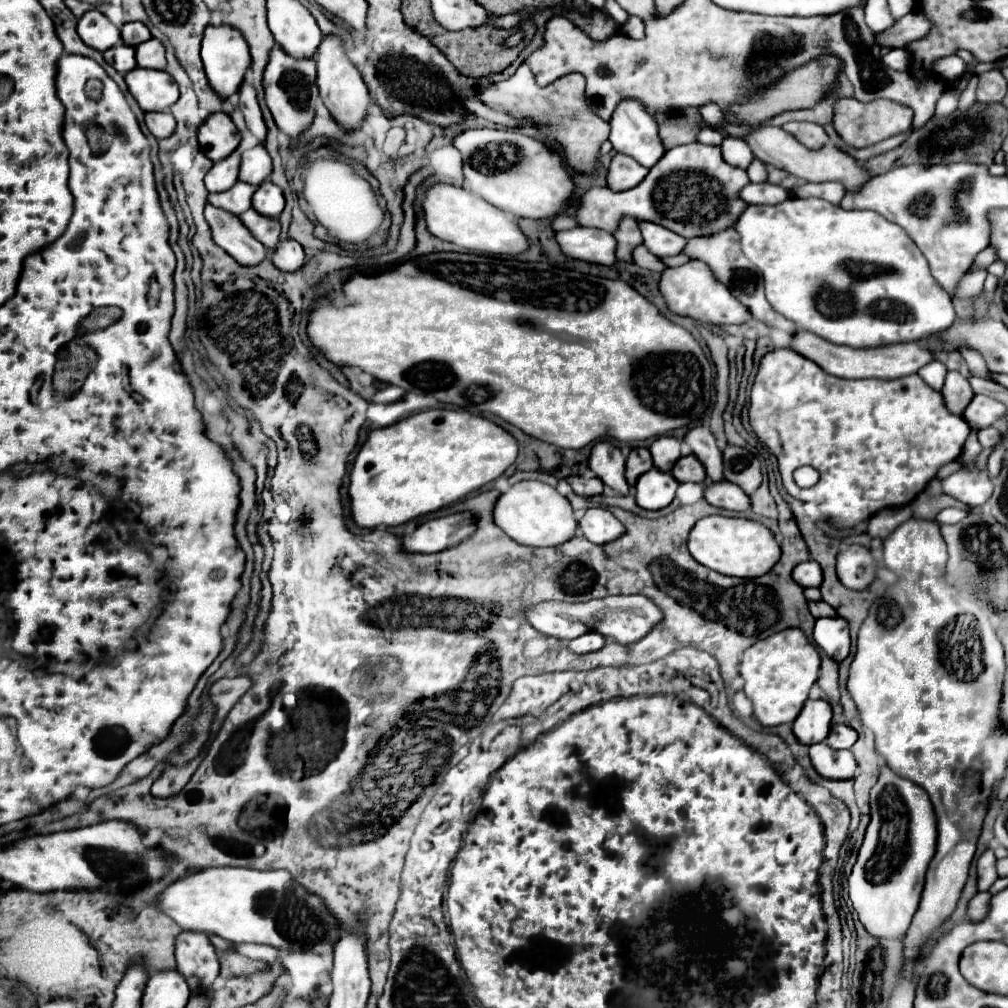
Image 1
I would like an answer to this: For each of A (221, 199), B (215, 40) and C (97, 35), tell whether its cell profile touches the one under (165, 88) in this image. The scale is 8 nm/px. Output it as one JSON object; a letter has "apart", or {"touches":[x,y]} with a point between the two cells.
{"A":"apart","B":"apart","C":"apart"}

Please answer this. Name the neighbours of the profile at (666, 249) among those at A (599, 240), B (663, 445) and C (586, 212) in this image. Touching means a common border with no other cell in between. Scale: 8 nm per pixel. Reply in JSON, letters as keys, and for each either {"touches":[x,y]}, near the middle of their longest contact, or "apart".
{"A":"apart","B":"apart","C":{"touches":[664,227]}}

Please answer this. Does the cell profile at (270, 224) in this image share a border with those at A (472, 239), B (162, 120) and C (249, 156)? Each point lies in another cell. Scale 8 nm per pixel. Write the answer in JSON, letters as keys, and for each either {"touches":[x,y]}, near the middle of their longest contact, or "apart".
{"A":"apart","B":"apart","C":"apart"}

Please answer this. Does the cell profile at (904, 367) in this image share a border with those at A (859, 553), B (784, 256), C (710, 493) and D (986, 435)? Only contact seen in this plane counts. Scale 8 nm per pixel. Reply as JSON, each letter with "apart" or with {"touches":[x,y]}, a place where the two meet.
{"A":"apart","B":{"touches":[851,345]},"C":"apart","D":"apart"}

